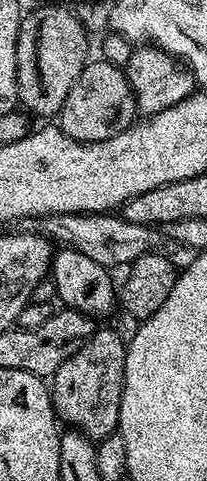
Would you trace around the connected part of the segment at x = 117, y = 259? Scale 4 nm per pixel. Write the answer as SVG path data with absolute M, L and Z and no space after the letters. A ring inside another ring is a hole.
M48 213L46 217L22 217L19 222L19 229L22 233L34 233L39 237L47 238L50 243L79 251L83 255L87 255L87 259L95 259L95 263L99 263L104 269L110 271L116 270L116 265L128 267L143 254L162 248L162 230L160 228L131 223L124 215L114 215L113 213Z

